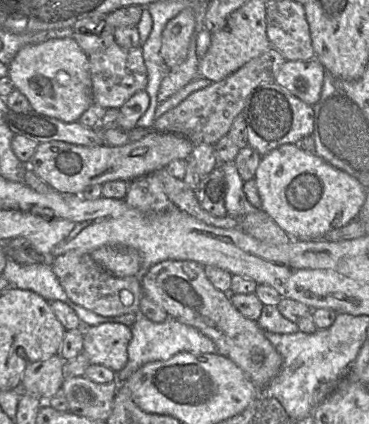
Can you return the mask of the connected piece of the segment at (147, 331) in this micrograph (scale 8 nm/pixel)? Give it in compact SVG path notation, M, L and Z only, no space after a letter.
M138 314L137 321L131 326L132 339L128 346L128 362L126 366L117 374L119 384L124 383L133 373L143 365L155 362L165 361L181 352L191 354L215 354L217 349L211 339L201 333L198 329L183 324L171 317L168 317L162 323L155 323Z

